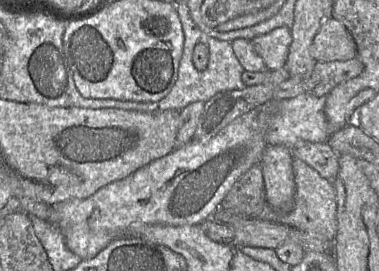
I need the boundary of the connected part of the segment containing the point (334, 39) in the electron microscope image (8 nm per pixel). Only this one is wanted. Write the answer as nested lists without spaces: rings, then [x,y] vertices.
[[[329,16],[316,33],[310,53],[318,62],[346,61],[357,57],[357,47],[347,28]]]

